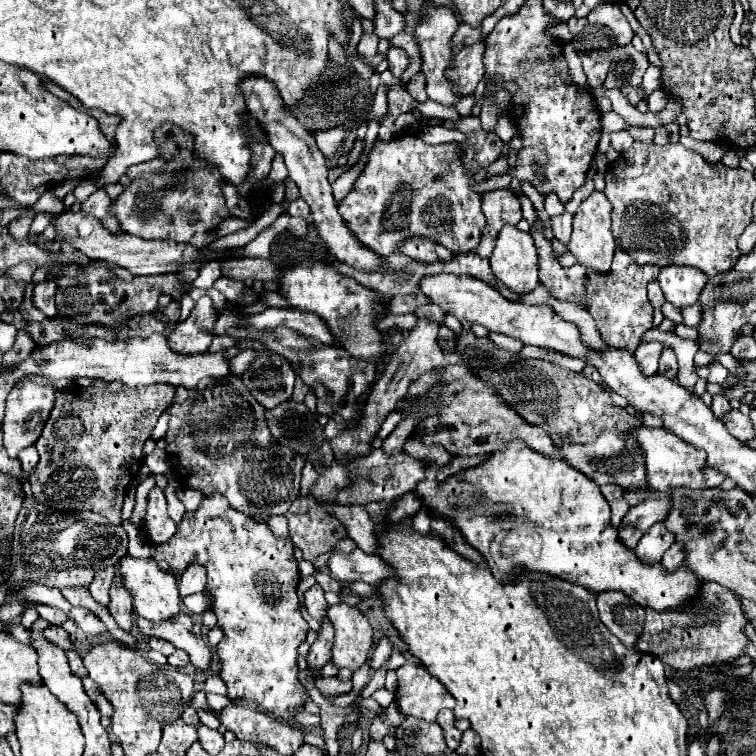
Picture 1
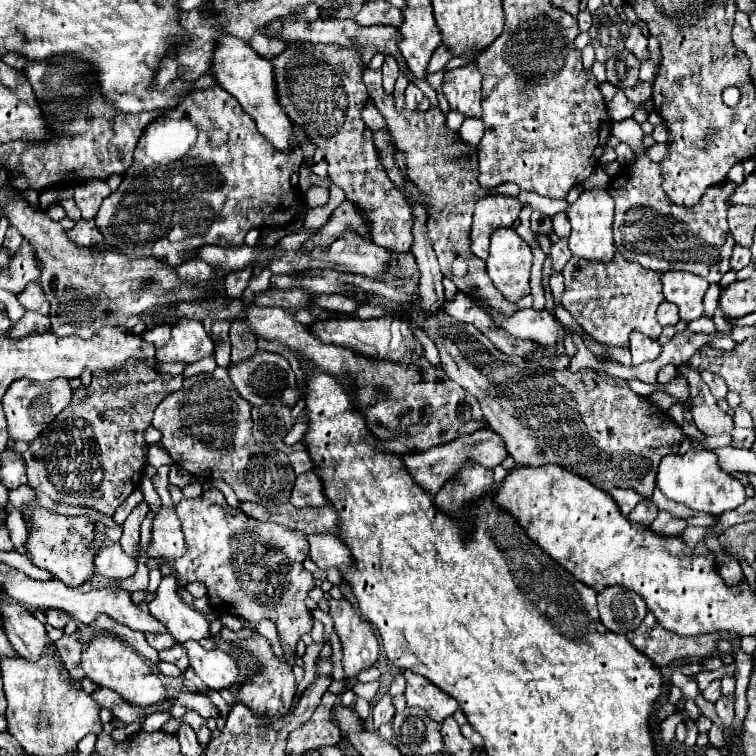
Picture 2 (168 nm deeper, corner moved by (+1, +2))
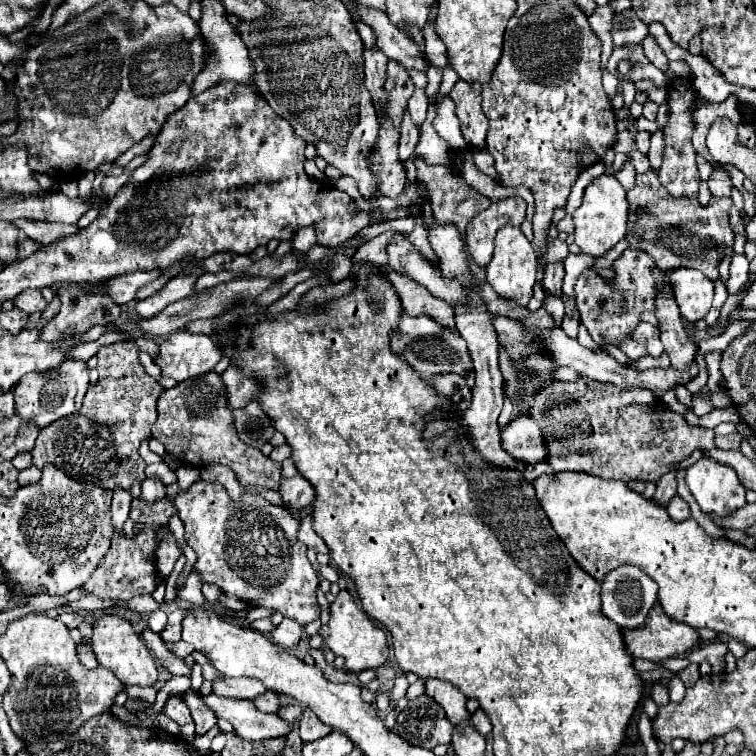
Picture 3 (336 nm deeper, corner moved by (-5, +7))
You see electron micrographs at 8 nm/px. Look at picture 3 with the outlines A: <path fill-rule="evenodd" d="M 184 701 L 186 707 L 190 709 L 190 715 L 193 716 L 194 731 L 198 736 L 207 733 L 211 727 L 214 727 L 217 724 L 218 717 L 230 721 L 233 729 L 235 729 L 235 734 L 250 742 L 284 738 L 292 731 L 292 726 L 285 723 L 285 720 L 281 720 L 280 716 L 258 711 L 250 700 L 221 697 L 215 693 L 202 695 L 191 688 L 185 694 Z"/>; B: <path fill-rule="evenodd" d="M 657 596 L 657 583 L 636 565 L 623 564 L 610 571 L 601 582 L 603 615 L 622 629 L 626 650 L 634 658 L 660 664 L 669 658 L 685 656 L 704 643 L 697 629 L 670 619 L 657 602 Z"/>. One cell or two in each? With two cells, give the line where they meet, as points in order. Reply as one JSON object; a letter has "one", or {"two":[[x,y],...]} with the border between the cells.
{"A":{"two":[[200,694],[199,697],[217,717]]},"B":{"two":[[656,601],[649,609],[642,623],[632,628],[626,627],[622,629]]}}

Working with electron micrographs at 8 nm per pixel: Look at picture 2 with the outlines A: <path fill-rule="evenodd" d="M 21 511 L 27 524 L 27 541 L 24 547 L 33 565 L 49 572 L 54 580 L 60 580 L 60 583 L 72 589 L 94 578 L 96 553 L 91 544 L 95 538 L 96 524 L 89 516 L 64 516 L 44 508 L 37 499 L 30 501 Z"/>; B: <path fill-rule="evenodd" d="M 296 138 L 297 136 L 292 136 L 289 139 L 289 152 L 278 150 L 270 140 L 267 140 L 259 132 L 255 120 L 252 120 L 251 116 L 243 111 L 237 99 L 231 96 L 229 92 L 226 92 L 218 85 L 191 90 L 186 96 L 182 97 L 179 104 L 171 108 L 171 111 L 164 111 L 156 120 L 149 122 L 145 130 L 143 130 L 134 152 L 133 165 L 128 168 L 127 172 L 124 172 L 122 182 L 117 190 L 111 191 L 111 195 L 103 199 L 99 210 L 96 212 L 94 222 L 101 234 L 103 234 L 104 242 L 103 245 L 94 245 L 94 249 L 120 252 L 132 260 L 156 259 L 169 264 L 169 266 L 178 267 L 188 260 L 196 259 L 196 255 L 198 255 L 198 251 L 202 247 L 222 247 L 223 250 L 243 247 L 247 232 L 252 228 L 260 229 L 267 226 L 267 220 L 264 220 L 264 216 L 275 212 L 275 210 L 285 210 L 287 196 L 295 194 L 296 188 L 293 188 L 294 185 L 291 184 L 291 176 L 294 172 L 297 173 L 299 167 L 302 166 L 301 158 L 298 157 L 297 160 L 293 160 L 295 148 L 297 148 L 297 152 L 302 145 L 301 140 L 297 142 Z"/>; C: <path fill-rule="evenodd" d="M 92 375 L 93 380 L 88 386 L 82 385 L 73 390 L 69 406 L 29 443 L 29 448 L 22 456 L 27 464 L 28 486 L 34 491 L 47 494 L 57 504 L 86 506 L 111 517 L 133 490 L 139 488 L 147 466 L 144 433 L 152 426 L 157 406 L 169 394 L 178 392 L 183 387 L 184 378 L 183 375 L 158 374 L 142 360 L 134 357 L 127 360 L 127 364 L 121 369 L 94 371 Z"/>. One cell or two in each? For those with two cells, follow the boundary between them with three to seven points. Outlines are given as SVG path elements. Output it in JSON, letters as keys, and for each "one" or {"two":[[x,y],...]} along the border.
{"A":"one","B":"one","C":"one"}

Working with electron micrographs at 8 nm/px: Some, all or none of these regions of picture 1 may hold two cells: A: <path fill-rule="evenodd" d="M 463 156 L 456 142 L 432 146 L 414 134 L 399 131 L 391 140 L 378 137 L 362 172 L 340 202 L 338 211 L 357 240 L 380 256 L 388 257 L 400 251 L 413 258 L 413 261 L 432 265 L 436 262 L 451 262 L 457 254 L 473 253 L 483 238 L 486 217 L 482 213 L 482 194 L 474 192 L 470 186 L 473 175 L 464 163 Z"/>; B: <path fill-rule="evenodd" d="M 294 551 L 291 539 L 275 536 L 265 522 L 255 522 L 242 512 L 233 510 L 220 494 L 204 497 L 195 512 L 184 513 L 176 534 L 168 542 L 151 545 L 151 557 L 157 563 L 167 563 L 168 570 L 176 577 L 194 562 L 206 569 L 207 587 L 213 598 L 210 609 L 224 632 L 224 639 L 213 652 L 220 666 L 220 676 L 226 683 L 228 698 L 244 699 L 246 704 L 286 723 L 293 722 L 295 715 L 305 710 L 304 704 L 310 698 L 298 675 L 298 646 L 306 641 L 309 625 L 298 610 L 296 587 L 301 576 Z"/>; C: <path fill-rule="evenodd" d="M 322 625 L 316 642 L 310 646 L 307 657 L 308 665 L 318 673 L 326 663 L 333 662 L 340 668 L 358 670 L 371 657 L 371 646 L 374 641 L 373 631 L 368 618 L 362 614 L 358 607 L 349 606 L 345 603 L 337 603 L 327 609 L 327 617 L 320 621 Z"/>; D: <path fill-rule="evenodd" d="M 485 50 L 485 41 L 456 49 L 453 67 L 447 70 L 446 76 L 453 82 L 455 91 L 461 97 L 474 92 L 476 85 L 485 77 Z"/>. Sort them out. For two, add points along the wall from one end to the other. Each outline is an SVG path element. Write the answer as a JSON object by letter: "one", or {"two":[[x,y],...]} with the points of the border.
{"A":{"two":[[399,250],[399,246],[409,237],[420,236],[443,245],[455,254]]},"B":"one","C":{"two":[[327,617],[333,630],[330,649],[331,661]]},"D":"one"}

